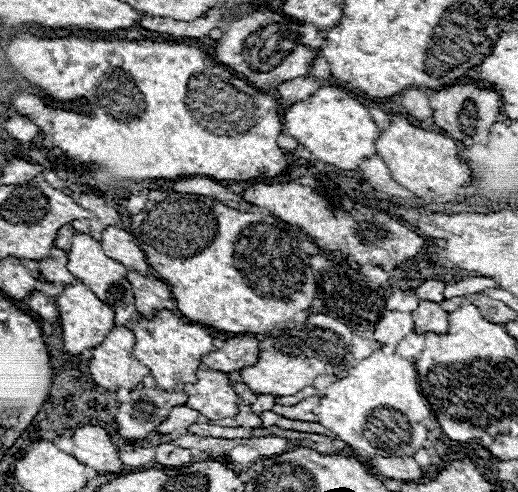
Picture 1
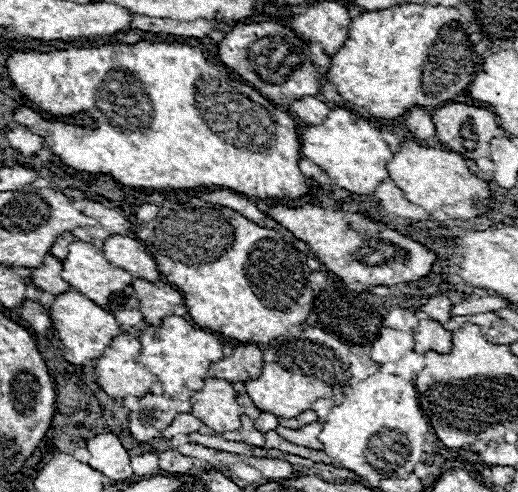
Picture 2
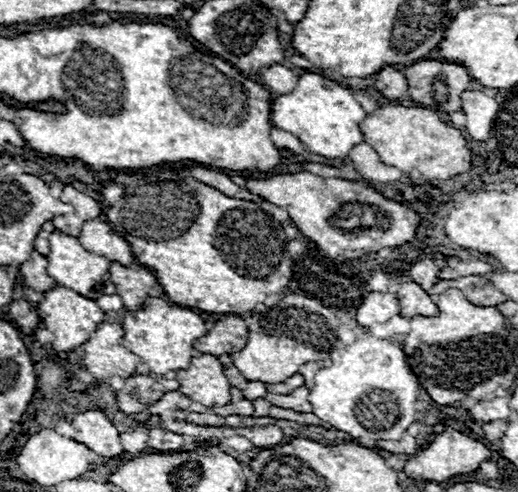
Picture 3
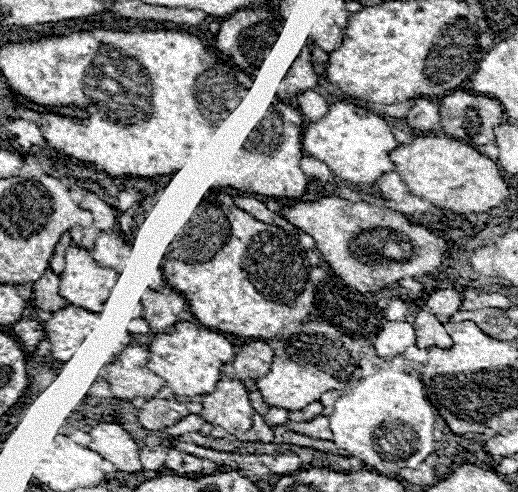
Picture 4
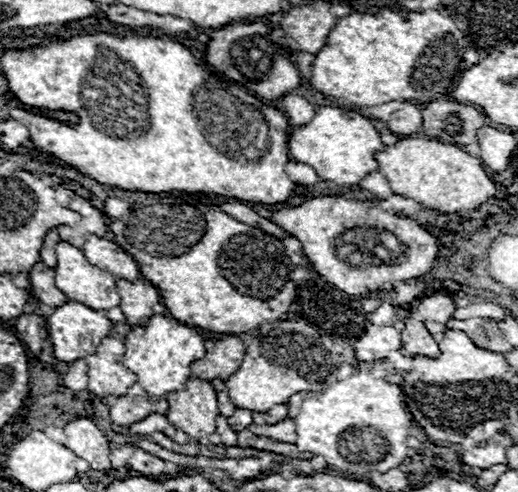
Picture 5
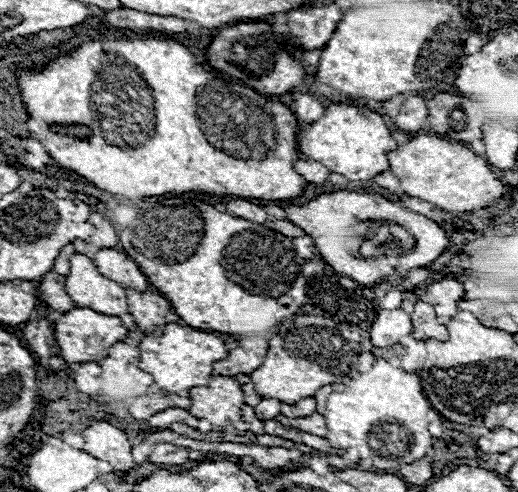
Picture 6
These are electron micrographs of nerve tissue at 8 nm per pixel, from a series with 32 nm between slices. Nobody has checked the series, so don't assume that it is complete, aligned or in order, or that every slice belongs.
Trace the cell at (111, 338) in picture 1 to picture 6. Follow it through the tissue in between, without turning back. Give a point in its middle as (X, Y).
(121, 378)

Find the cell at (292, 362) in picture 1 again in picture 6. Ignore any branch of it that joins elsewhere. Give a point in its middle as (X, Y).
(282, 377)

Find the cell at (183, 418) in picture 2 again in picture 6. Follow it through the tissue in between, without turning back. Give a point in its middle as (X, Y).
(170, 417)

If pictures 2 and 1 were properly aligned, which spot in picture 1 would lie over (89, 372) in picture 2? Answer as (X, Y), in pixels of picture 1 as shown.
(87, 364)

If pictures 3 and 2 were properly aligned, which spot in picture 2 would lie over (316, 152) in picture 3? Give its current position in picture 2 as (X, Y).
(344, 188)

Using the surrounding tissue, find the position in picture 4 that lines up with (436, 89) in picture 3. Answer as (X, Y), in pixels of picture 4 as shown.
(469, 120)

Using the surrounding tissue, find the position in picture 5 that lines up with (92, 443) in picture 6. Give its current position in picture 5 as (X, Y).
(74, 439)

